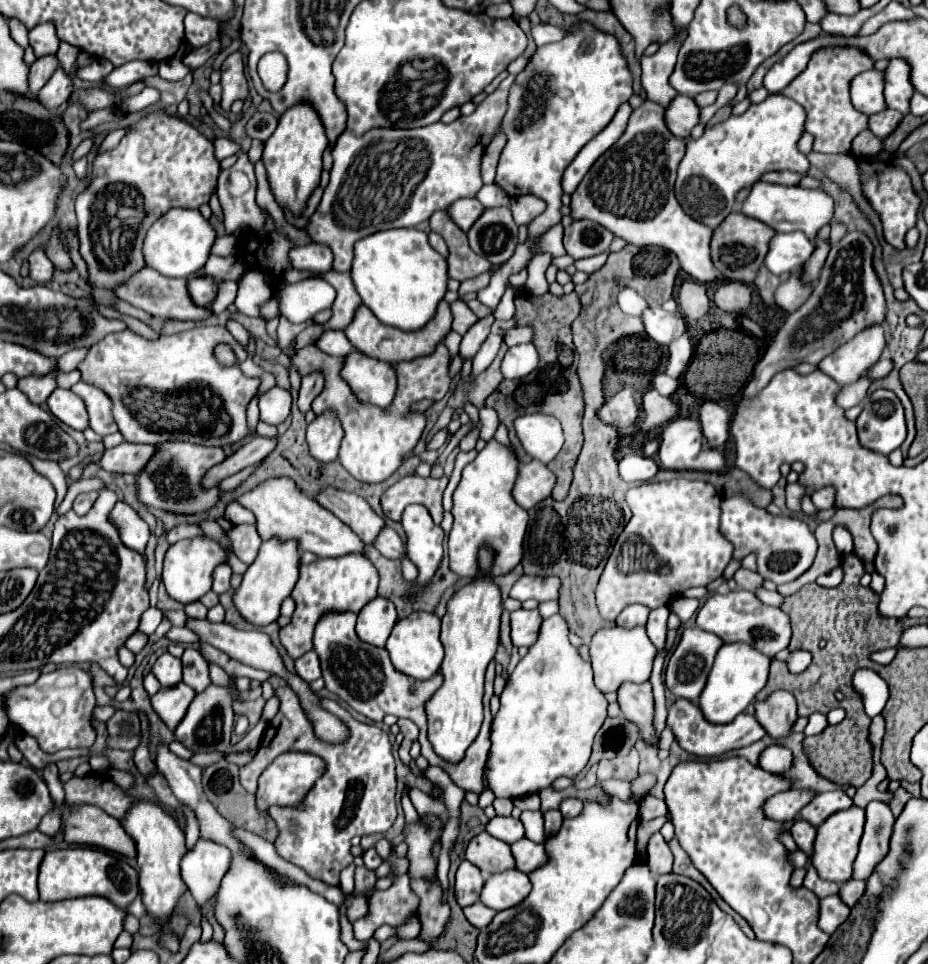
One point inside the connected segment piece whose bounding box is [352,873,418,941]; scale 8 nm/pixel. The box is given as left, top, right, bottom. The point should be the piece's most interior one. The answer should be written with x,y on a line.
391,906

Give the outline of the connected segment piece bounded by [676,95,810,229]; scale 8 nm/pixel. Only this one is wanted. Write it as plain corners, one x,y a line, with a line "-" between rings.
768,95
762,103
750,105
746,113
740,117
730,117
716,127
710,127
704,131
700,139
684,139
686,141
686,155
680,161
678,167
678,179
676,179
676,199
682,205
682,209
696,221
718,227
732,211
734,211
734,197
740,189
754,185
762,173
766,171
794,171
800,175
806,175
810,169
810,163
806,155
802,155
796,149
796,141
800,139
804,131
804,119
806,111
796,101
790,101
782,95

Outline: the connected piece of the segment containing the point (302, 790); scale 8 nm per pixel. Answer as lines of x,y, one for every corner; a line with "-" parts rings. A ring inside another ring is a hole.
284,753
280,755
262,775
258,781
258,795
256,805
260,811
266,811
270,805
296,805
304,799
308,789
314,785
314,781
324,773
324,761
310,753

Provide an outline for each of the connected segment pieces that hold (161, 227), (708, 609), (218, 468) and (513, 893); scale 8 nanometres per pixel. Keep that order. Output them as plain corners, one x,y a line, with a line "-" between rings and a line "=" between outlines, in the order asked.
170,209
148,231
144,241
146,263
166,277
192,277
210,259
212,245
216,241
216,229
198,209
=
730,591
726,595
714,593
706,599
706,603
700,607
696,625
704,631
710,631
718,635
724,643
744,641
766,653
768,657
774,657
778,651
786,649
790,643
790,621
788,615
778,609
764,605
754,593
750,591
=
252,437
248,443
244,443
236,453
228,455
228,459
224,459
222,463
214,465
208,473
204,473
204,479
200,479
200,485
204,489
210,489
214,485
218,485
222,479
254,465
256,461
260,461
262,457
266,457
274,447
276,447
278,439
270,439
270,437
=
510,869
488,877
482,889
480,901
494,911
504,911
524,901
524,897
528,897
530,891
532,891
532,885
528,875
520,873
518,869

